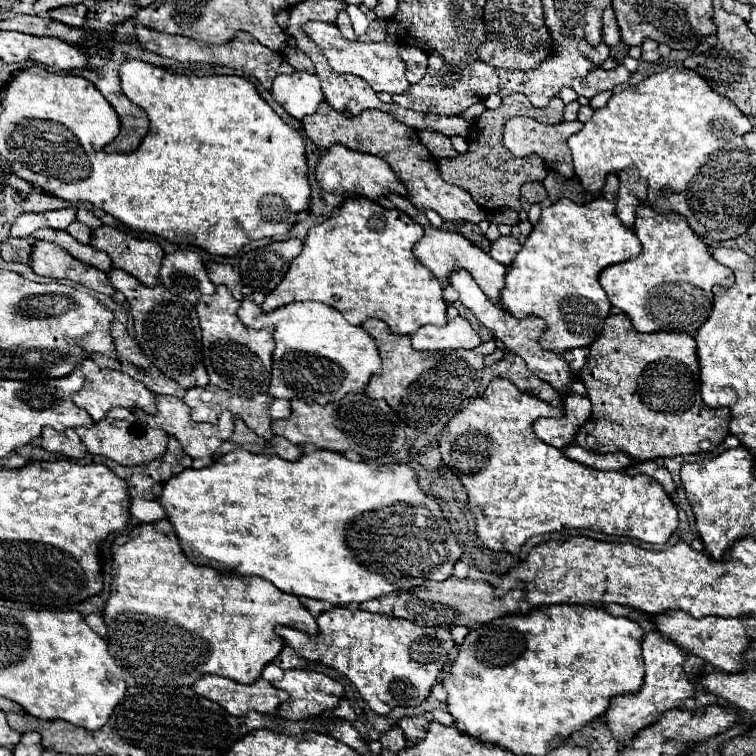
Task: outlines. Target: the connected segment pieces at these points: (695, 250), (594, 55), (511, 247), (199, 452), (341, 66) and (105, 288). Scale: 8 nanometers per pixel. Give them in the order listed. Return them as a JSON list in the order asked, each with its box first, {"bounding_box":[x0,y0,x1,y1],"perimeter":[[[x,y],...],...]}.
[{"bounding_box":[599,204,733,336],"perimeter":[[[641,204],[635,214],[633,230],[643,244],[641,254],[627,262],[613,264],[599,274],[599,282],[601,282],[609,302],[631,318],[631,324],[637,332],[665,330],[665,332],[685,332],[689,336],[695,336],[699,326],[707,320],[707,316],[711,312],[711,306],[713,306],[711,288],[715,284],[725,286],[725,288],[731,286],[733,272],[727,266],[713,260],[709,248],[703,244],[703,240],[699,236],[693,234],[693,230],[689,228],[689,224],[685,222],[685,218],[681,214],[657,214],[651,210],[651,206]]]},{"bounding_box":[579,42,611,66],"perimeter":[[[579,42],[579,52],[581,52],[581,54],[585,54],[587,58],[591,58],[595,66],[599,66],[599,64],[603,64],[603,62],[607,60],[607,56],[609,56],[611,48],[609,48],[605,42],[601,42],[601,44],[599,44],[599,46],[595,46],[595,48],[589,48],[589,44],[587,44],[587,42]]]},{"bounding_box":[489,236,521,266],"perimeter":[[[499,236],[493,244],[491,244],[491,250],[489,250],[489,256],[505,266],[509,266],[515,258],[515,254],[519,252],[521,244],[517,238],[513,236]]]},{"bounding_box":[133,396,235,458],"perimeter":[[[161,396],[159,402],[157,402],[157,410],[159,410],[157,416],[151,416],[151,414],[147,414],[143,410],[133,410],[133,412],[135,412],[135,416],[139,420],[147,422],[151,428],[161,428],[169,436],[175,436],[181,442],[185,454],[189,454],[191,458],[211,458],[211,456],[215,456],[217,448],[225,440],[229,440],[231,434],[233,434],[235,422],[233,422],[233,414],[229,410],[223,410],[223,414],[221,414],[217,424],[197,424],[197,422],[193,422],[187,404],[183,400],[179,400],[179,398],[175,398],[175,396]]]},{"bounding_box":[303,22,409,94],"perimeter":[[[307,22],[303,30],[311,36],[311,40],[321,48],[325,58],[329,60],[331,68],[335,72],[347,72],[355,74],[375,90],[375,92],[389,92],[389,94],[405,94],[409,90],[409,82],[405,78],[405,64],[397,52],[395,46],[389,46],[385,42],[379,44],[365,44],[365,42],[349,42],[341,36],[339,28],[325,22]]]},{"bounding_box":[29,242,115,298],"perimeter":[[[35,242],[29,266],[39,276],[49,276],[59,280],[67,278],[89,290],[107,294],[111,298],[115,296],[115,288],[109,284],[109,278],[105,272],[71,258],[61,246],[53,242]]]}]

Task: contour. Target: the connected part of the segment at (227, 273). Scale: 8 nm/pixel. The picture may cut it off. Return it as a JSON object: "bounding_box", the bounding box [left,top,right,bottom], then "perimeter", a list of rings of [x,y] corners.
{"bounding_box":[207,262,243,300],"perimeter":[[[207,262],[207,272],[213,284],[227,286],[237,300],[243,300],[243,282],[239,278],[239,272],[235,272],[233,266],[221,264],[221,262]]]}

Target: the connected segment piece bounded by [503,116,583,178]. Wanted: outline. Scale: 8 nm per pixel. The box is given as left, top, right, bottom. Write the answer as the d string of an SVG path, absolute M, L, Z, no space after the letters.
M512 118L505 124L503 142L505 147L513 152L513 156L529 156L529 154L539 154L549 170L555 170L567 178L573 176L573 162L571 162L571 150L567 146L567 138L575 132L579 132L583 128L583 122L575 120L575 122L561 122L561 124L553 124L553 126L545 126L535 122L533 118Z

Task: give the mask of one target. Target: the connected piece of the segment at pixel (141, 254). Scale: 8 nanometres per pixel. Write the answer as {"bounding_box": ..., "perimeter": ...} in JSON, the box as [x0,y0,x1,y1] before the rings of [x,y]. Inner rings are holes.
{"bounding_box":[91,226,165,286],"perimeter":[[[99,226],[91,234],[91,246],[109,254],[113,268],[125,270],[145,286],[159,284],[159,268],[165,252],[157,242],[133,238],[113,226]]]}

